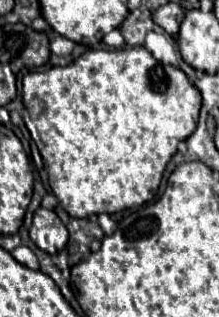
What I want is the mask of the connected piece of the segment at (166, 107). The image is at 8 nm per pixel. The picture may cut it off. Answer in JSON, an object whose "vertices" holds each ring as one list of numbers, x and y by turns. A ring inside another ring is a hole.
{"vertices":[[122,47,122,49,100,49,100,51,92,49,92,51,82,53,70,65,50,67,46,71,29,72,24,75,22,80,22,100,25,106,22,118,42,156,48,177,50,177,48,183,52,187,52,193,58,197,64,211,68,211,68,215,76,217,76,219,84,219,84,217,90,217,90,215,96,215,96,213,116,213,116,211,124,211,124,209,130,209,130,207,140,207,148,201,152,201,158,193,158,185,160,185,162,173,166,169,166,163,176,153,178,143,188,139,194,133,196,123,198,123,200,105,202,105,202,95,190,83,186,73,180,71,178,67,164,65,164,63,156,61,146,47,130,47,130,49],[36,97,44,101,44,111,40,113,40,117,32,118,26,107]]}

